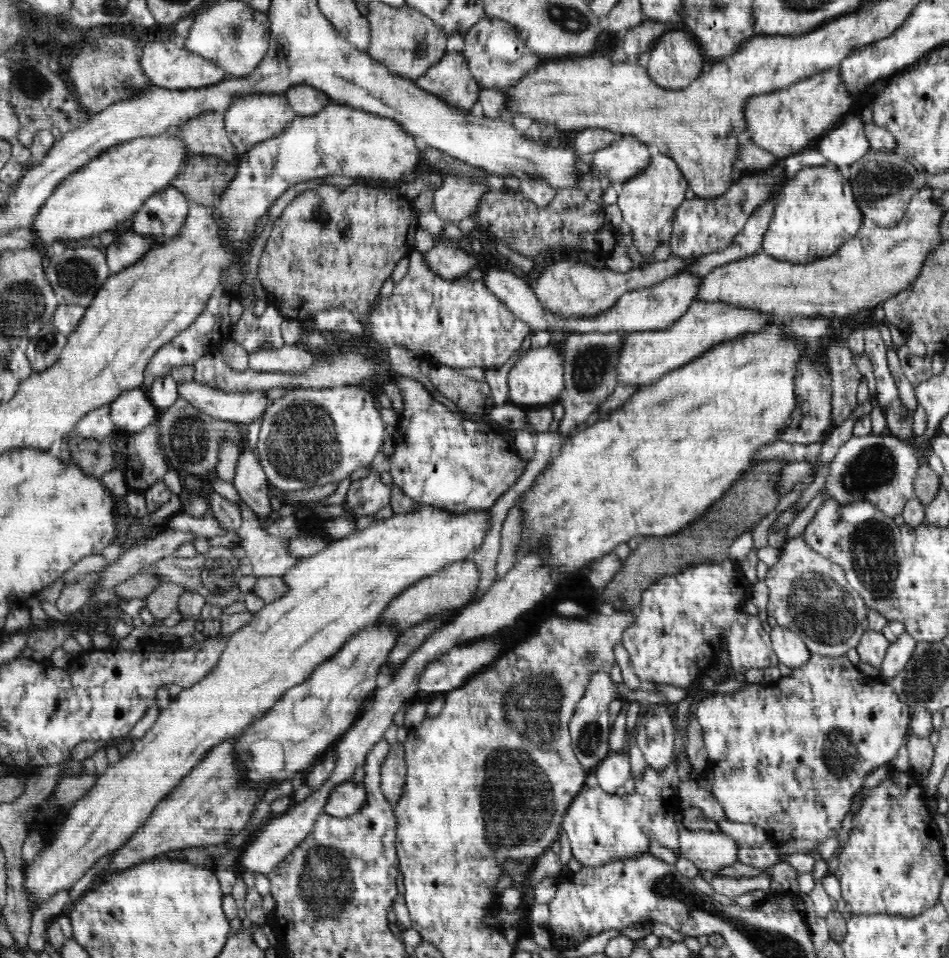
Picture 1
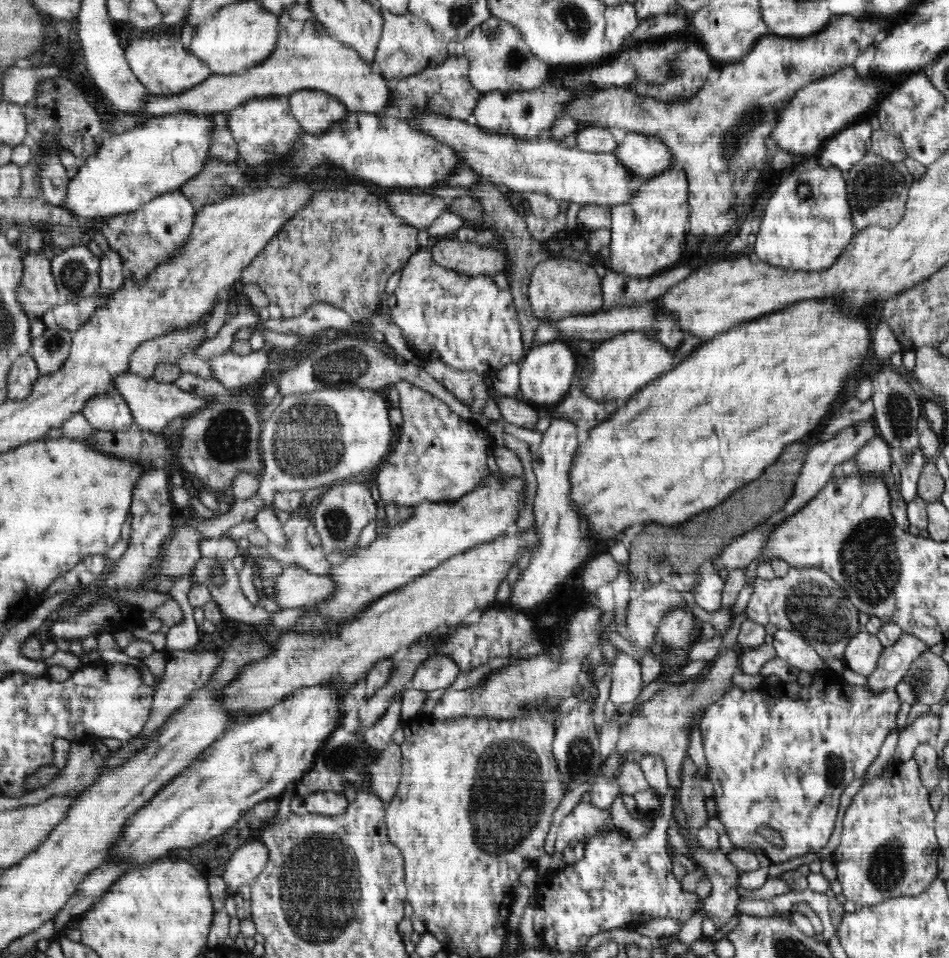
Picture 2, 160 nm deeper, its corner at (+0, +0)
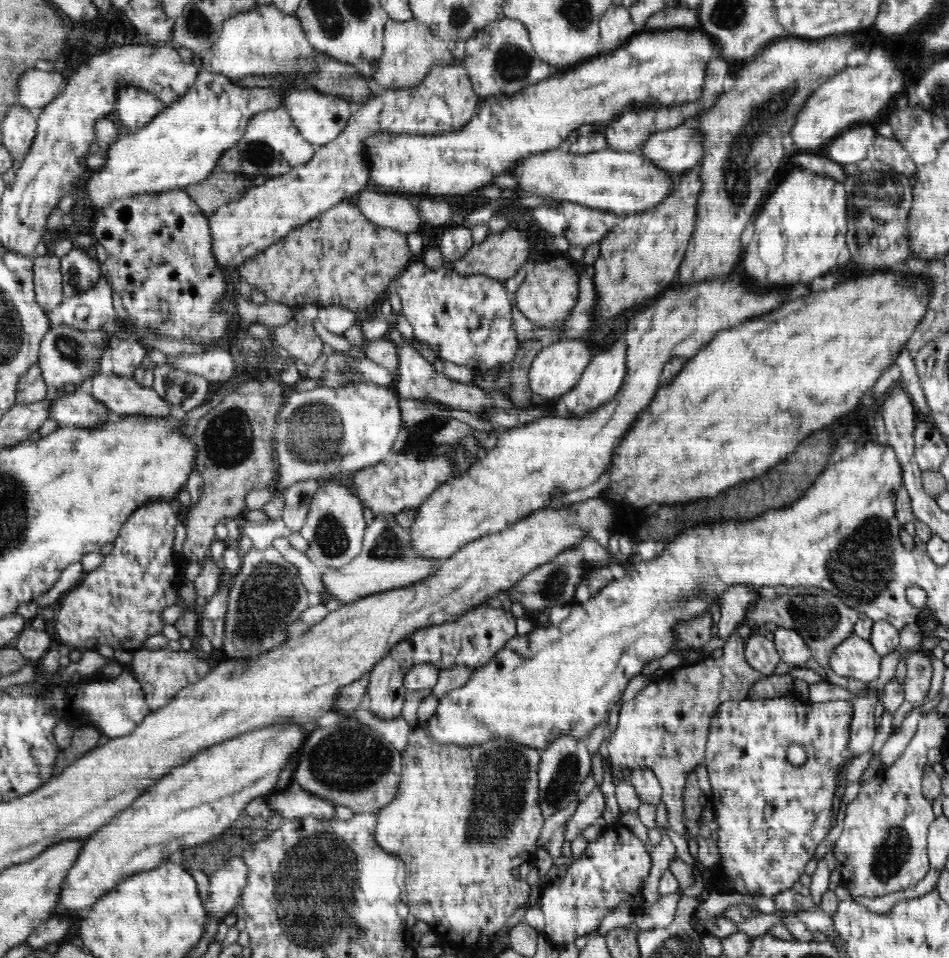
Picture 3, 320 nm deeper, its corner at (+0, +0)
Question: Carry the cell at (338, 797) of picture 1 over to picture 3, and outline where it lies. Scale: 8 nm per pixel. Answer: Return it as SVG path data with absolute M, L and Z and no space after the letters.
M291 782L284 790L275 790L265 800L268 808L282 819L332 819L336 816L336 806L332 802L305 791L296 782Z

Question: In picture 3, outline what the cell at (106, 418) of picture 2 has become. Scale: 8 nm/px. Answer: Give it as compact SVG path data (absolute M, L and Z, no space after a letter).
M85 381L72 393L59 395L47 411L49 418L62 427L92 428L113 419L104 403L92 397L90 381Z

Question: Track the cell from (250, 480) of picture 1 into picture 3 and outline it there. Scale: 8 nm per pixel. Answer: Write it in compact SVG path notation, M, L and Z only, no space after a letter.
M278 537L273 539L271 543L276 547L276 550L282 553L284 558L298 568L300 580L307 592L313 597L313 602L324 604L329 612L338 610L342 606L337 600L331 600L331 596L326 593L326 585L322 583L320 568L316 567L304 553L294 549L288 538Z

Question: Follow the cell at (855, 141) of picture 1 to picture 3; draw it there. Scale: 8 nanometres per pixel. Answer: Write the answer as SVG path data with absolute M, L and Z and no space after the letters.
M862 124L834 137L823 147L822 152L838 164L857 164L866 159L877 135L876 128Z

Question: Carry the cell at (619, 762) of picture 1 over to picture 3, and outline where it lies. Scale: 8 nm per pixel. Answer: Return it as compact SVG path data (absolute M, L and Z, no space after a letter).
M596 786L588 794L586 800L582 801L576 810L576 813L568 819L566 823L566 834L564 841L571 842L590 825L596 822L596 819L603 816L605 802L600 786Z

